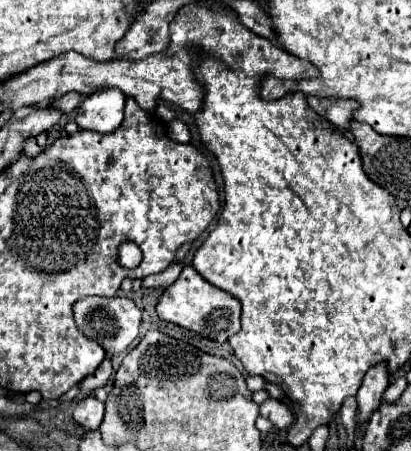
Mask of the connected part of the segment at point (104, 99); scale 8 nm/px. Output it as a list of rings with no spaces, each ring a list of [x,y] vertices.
[[[100,90],[82,100],[76,108],[76,124],[82,130],[100,134],[114,132],[124,118],[126,96],[120,90]]]

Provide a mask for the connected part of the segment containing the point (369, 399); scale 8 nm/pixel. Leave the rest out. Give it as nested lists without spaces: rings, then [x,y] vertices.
[[[378,362],[366,372],[364,382],[356,394],[360,424],[366,422],[370,418],[370,414],[380,406],[380,400],[382,400],[386,386],[388,386],[388,364]]]

